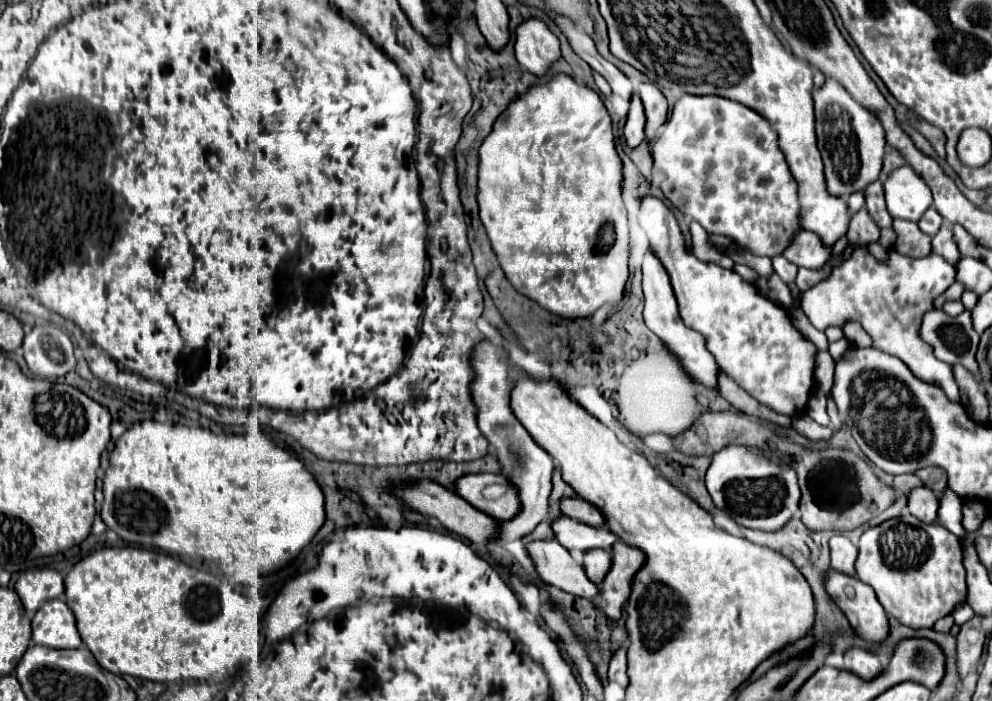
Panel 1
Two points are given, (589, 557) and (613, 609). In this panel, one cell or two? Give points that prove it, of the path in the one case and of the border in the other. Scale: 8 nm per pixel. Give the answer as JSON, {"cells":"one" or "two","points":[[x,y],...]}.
{"cells":"two","points":[[599,587],[601,586],[601,583],[605,580],[606,574],[610,571],[612,556],[610,554],[609,549]]}

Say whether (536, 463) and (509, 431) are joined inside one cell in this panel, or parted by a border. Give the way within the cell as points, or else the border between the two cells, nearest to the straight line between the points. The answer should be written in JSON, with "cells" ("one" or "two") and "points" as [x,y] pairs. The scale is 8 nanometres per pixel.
{"cells":"one","points":[[533,464]]}

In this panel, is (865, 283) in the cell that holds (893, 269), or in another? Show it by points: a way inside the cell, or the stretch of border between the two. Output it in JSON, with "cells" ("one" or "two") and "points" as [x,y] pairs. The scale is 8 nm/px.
{"cells":"one","points":[[879,278]]}

